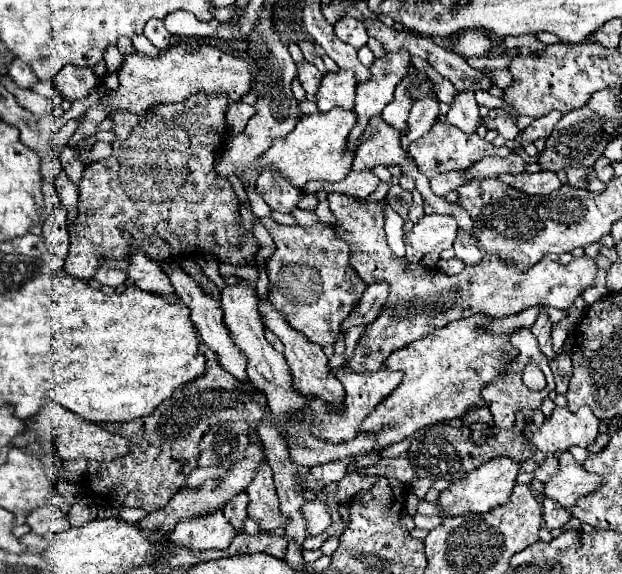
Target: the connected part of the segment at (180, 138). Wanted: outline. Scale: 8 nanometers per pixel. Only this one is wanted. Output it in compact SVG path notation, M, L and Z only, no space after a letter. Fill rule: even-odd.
M196 94L180 104L152 106L142 116L124 110L116 110L110 116L114 132L112 154L104 160L88 164L82 180L78 182L78 216L68 224L70 252L66 256L64 272L80 280L90 280L98 268L100 256L124 258L132 248L142 248L146 256L156 262L212 250L210 254L214 254L220 262L246 264L246 260L250 260L250 264L256 264L260 244L254 236L246 236L240 228L236 228L238 198L232 184L214 172L214 162L228 140L228 104L230 100L224 94Z

